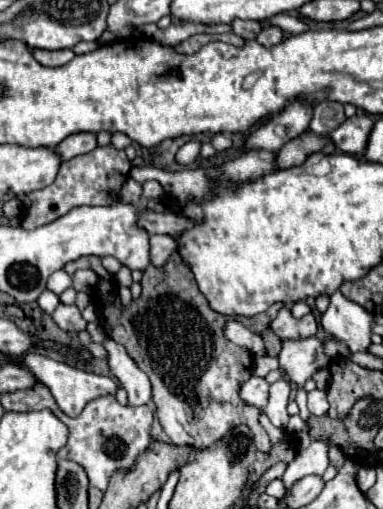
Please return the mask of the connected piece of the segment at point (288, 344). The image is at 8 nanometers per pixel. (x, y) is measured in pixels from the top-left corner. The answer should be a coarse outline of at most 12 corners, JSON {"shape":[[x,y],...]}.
{"shape":[[316,337],[282,339],[280,367],[298,385],[300,417],[310,417],[302,387],[328,365]]}

